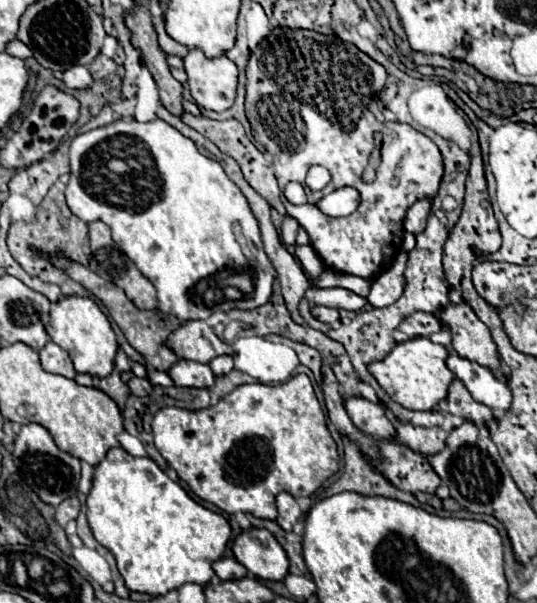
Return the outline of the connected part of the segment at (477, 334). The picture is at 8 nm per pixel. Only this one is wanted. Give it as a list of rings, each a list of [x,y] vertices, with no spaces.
[[[466,302],[450,304],[442,310],[440,318],[452,330],[452,348],[458,352],[458,356],[488,368],[496,378],[506,378],[498,358],[496,342],[492,340],[488,326]]]

